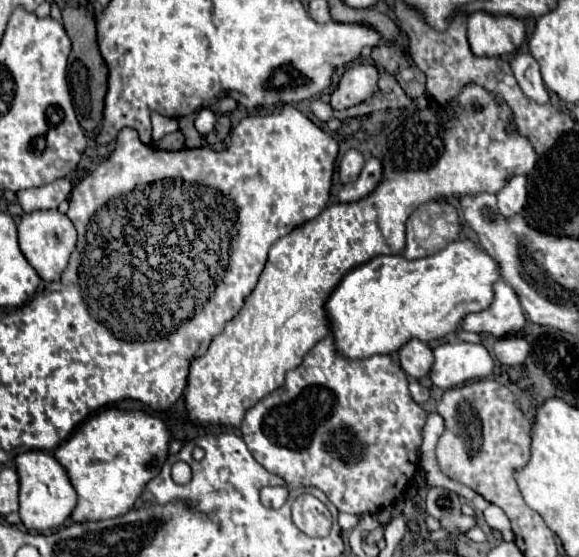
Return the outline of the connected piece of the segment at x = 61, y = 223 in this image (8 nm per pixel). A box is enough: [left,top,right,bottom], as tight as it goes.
[18,209,76,283]

